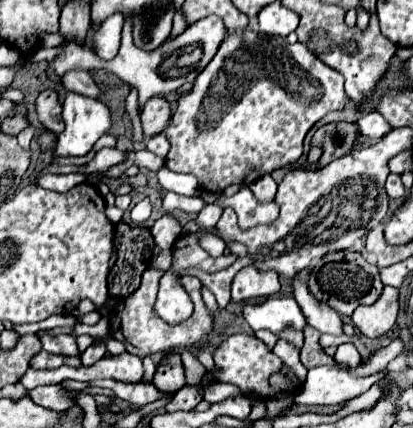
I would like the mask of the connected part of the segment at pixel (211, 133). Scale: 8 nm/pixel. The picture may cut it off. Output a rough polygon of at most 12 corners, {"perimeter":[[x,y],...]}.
{"perimeter":[[229,33],[177,103],[165,165],[221,195],[303,153],[341,73]]}

